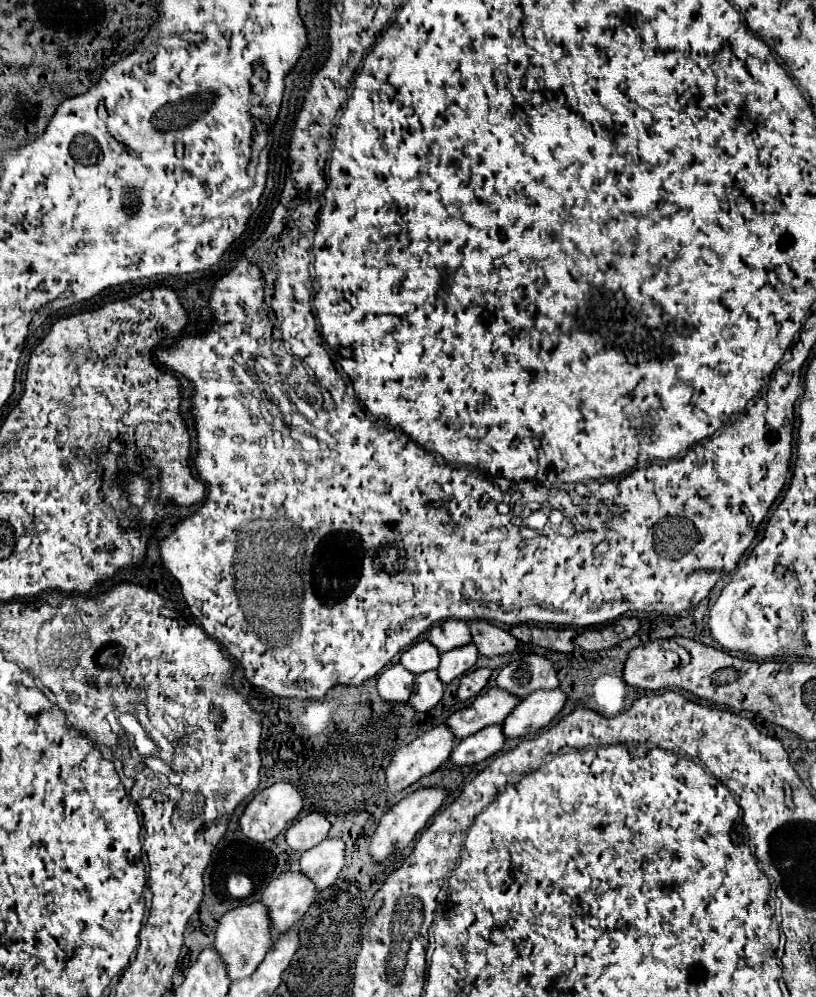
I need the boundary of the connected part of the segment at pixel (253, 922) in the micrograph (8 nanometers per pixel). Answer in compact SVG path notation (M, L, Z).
M260 901L258 903L250 903L250 905L240 905L240 907L228 911L220 919L220 925L216 929L214 949L222 957L230 981L246 979L256 971L258 963L262 963L264 955L272 947L270 935L272 933L268 931L268 913L264 911L264 905Z

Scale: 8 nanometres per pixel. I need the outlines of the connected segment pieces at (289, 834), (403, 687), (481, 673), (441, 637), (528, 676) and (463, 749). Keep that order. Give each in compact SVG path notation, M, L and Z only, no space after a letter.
M310 813L300 819L296 819L288 829L286 829L286 843L298 851L304 853L310 847L318 845L328 837L330 831L330 821L320 815L320 813Z
M400 663L390 665L378 675L378 693L384 701L404 703L408 701L414 685L414 675L400 667Z
M476 669L476 671L468 673L468 675L464 675L464 677L460 679L458 699L460 699L460 701L468 701L468 699L476 697L476 695L486 687L486 683L488 683L488 679L490 679L490 673L492 673L490 669Z
M448 619L440 625L434 625L428 633L428 641L440 651L450 651L462 645L470 643L470 631L468 631L468 623L460 621L460 619Z
M524 655L508 663L496 677L496 687L524 699L538 689L556 689L556 669L546 657Z
M502 725L486 727L484 731L478 731L476 735L456 743L452 749L452 755L450 755L450 763L458 765L458 767L480 763L480 761L488 759L490 755L498 753L502 749L504 741L506 739L502 733Z

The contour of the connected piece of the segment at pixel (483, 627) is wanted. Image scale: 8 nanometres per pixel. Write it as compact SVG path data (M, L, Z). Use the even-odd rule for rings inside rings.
M472 621L470 631L472 631L472 643L478 647L478 653L484 657L510 653L518 647L518 641L508 631L488 621Z

